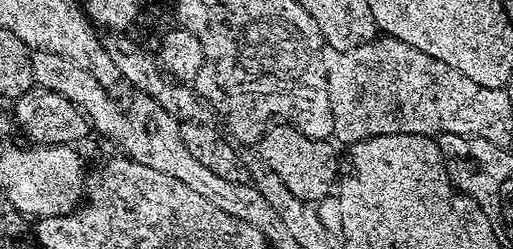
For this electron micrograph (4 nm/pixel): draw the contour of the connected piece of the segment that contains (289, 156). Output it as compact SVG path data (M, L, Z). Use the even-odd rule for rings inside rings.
M290 125L268 127L257 144L264 165L283 182L280 184L286 191L293 193L293 197L301 197L301 201L316 205L336 190L341 175L338 149L331 139L314 139Z

